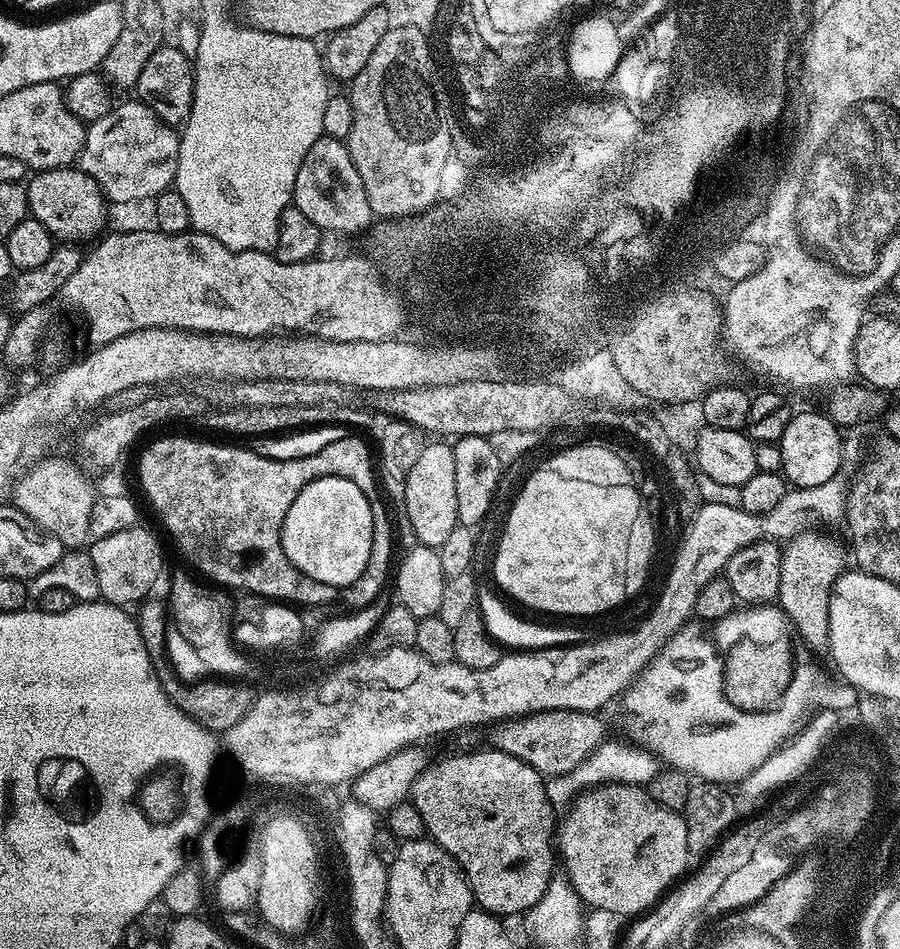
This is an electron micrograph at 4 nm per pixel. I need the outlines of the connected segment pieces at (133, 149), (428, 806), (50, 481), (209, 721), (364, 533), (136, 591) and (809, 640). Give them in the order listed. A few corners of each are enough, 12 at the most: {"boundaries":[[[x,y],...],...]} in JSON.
{"boundaries":[[[139,100],[87,125],[78,166],[113,205],[173,187],[177,129]],[[505,752],[429,763],[410,802],[497,917],[554,875],[545,777]],[[55,454],[14,489],[15,507],[68,550],[89,543],[91,484]],[[165,601],[139,605],[142,642],[162,690],[191,720],[222,734],[254,692],[224,678],[181,680],[165,643]],[[341,476],[312,480],[280,545],[308,580],[343,590],[370,562],[370,502]],[[150,529],[91,541],[98,590],[139,605],[164,566]],[[804,533],[783,545],[778,607],[809,653],[828,647],[846,550]]]}

